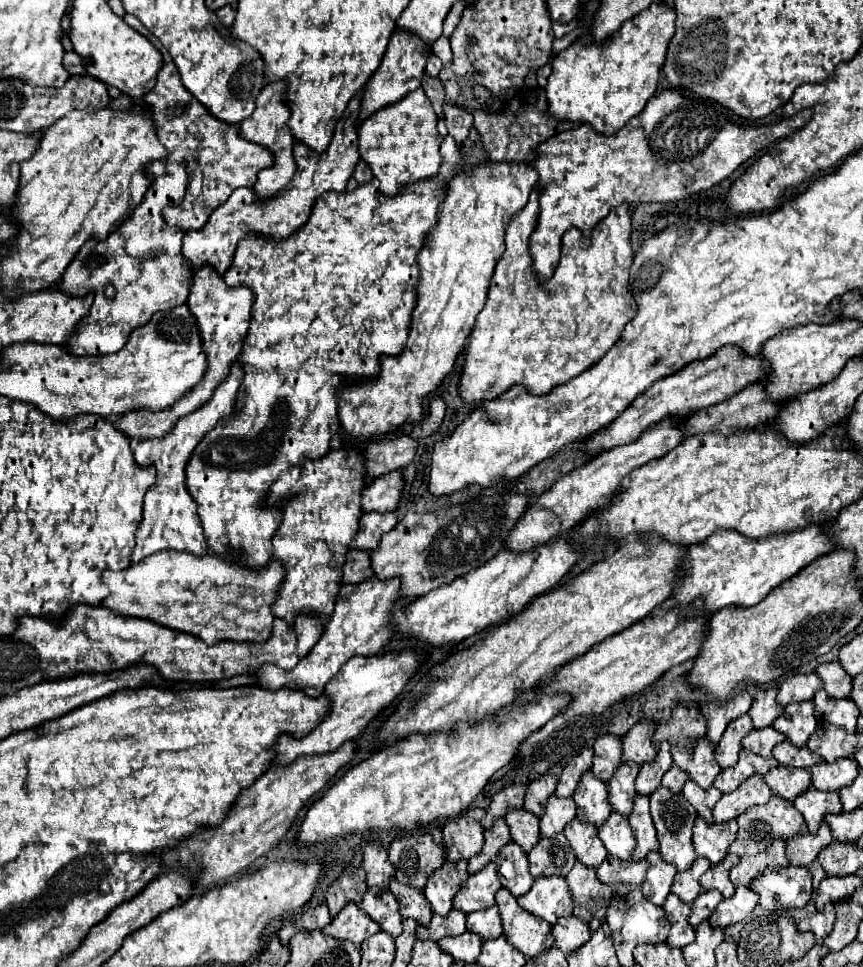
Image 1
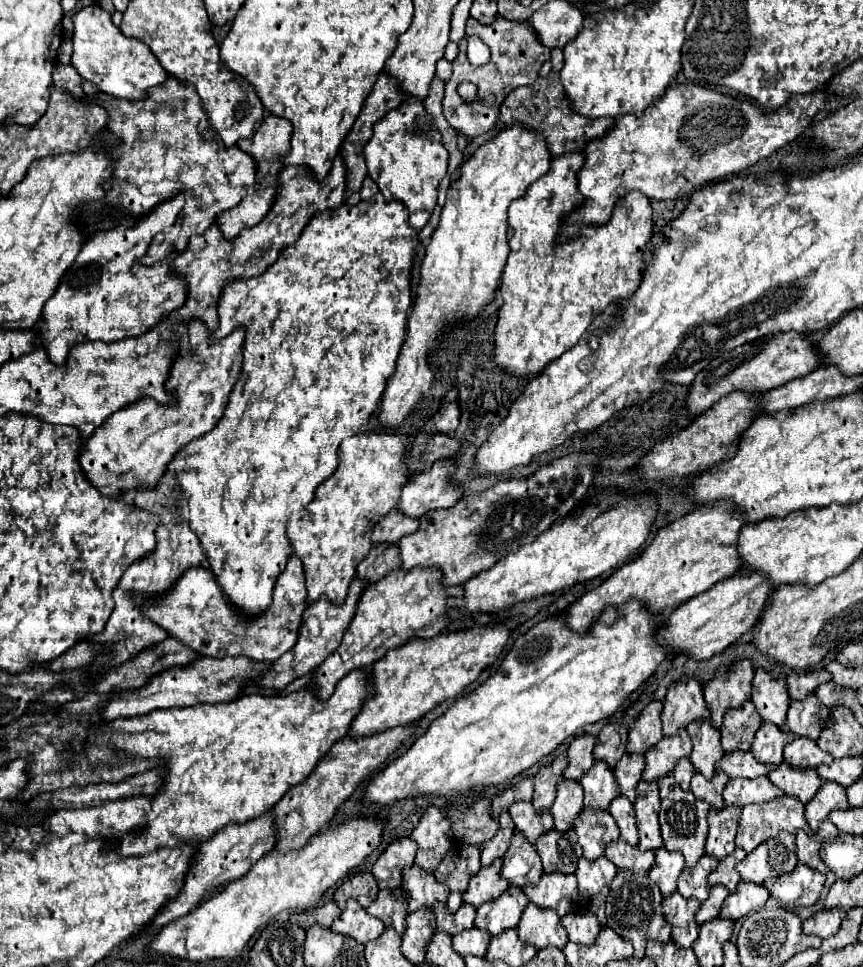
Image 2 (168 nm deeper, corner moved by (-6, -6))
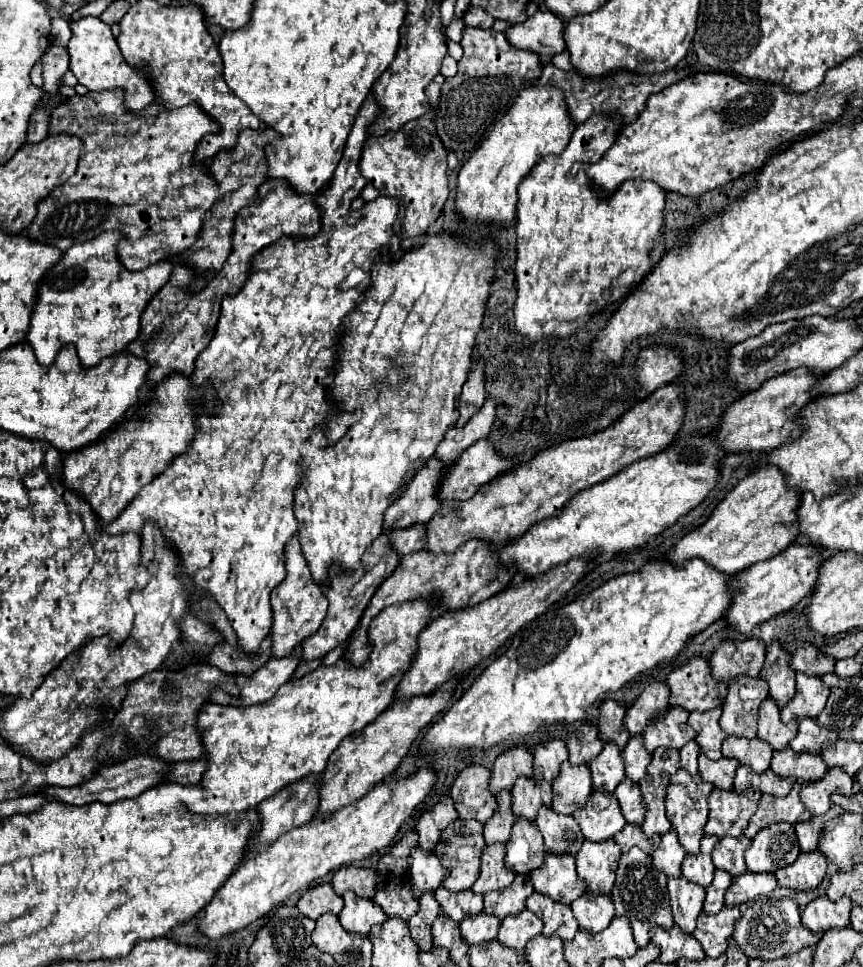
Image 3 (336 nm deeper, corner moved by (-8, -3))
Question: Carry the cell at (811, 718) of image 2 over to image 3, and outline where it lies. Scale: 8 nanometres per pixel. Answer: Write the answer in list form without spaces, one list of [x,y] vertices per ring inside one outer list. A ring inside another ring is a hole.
[[[798,673],[796,695],[782,709],[782,721],[788,723],[790,719],[806,719],[806,717],[816,719],[816,715],[824,709],[828,695],[830,695],[830,689],[822,683],[818,675],[810,677],[810,675]]]

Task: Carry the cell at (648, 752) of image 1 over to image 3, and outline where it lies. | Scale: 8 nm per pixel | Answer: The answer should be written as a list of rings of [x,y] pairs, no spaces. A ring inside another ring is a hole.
[[[650,681],[644,691],[636,697],[632,707],[626,711],[624,723],[632,735],[644,733],[646,725],[656,713],[664,713],[668,707],[668,697],[670,697],[670,687],[660,681]]]

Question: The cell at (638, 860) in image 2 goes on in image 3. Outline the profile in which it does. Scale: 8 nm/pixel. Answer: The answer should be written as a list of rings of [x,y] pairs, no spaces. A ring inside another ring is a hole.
[[[628,823],[618,835],[614,835],[614,841],[620,845],[620,849],[626,853],[630,851],[632,847],[640,847],[642,851],[646,851],[648,855],[654,851],[654,847],[658,847],[658,837],[656,839],[648,839],[642,831],[640,825],[632,825]]]

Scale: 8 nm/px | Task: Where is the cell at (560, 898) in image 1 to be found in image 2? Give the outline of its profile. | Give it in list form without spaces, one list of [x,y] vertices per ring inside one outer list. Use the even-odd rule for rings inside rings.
[[[542,874],[536,886],[524,886],[524,894],[538,908],[556,910],[560,918],[576,912],[580,902],[574,874]]]

